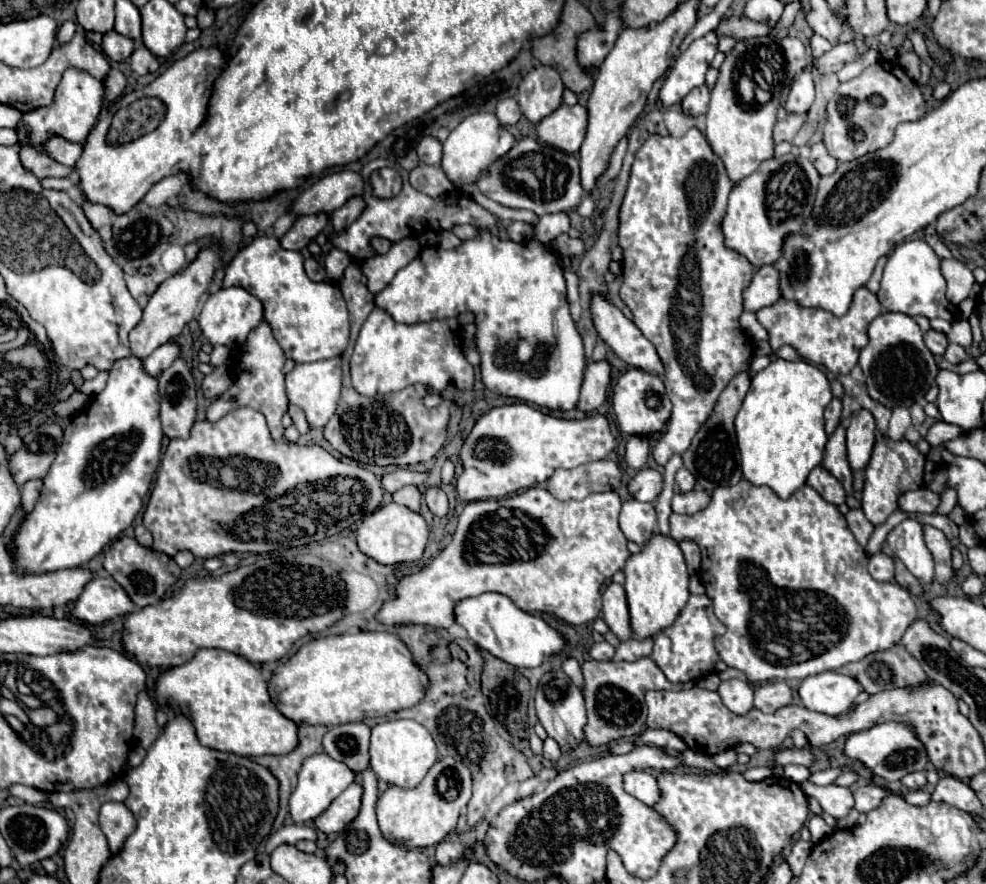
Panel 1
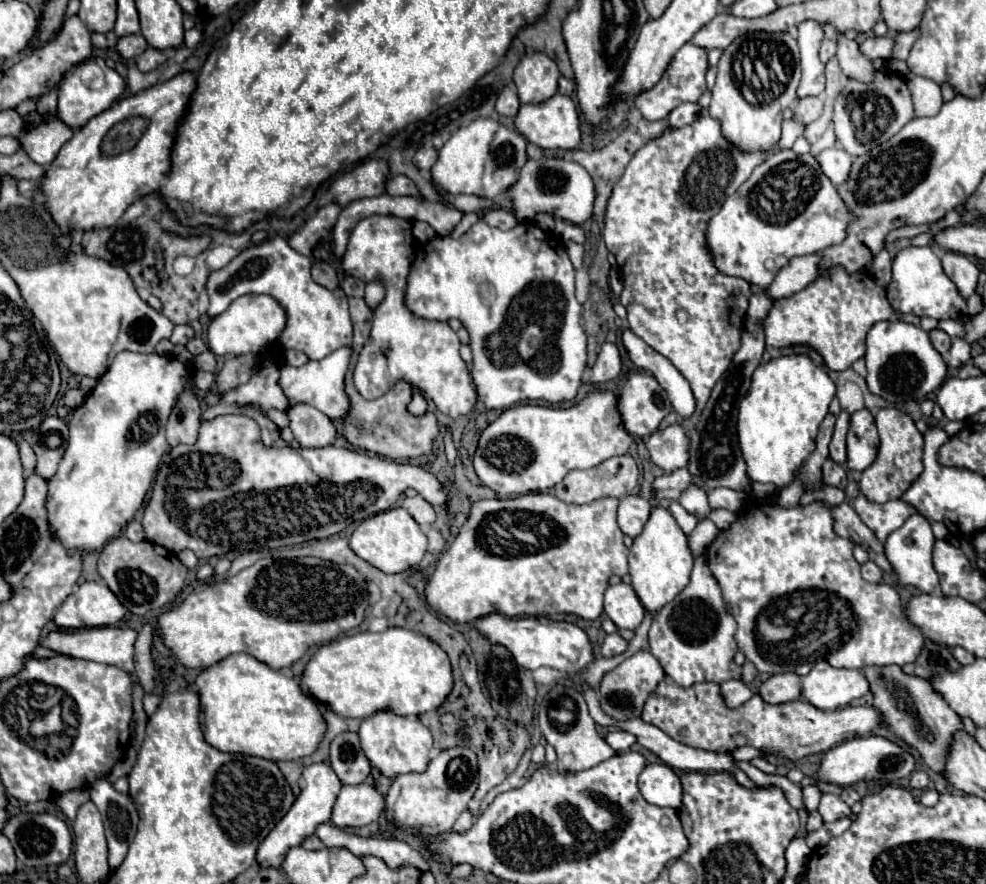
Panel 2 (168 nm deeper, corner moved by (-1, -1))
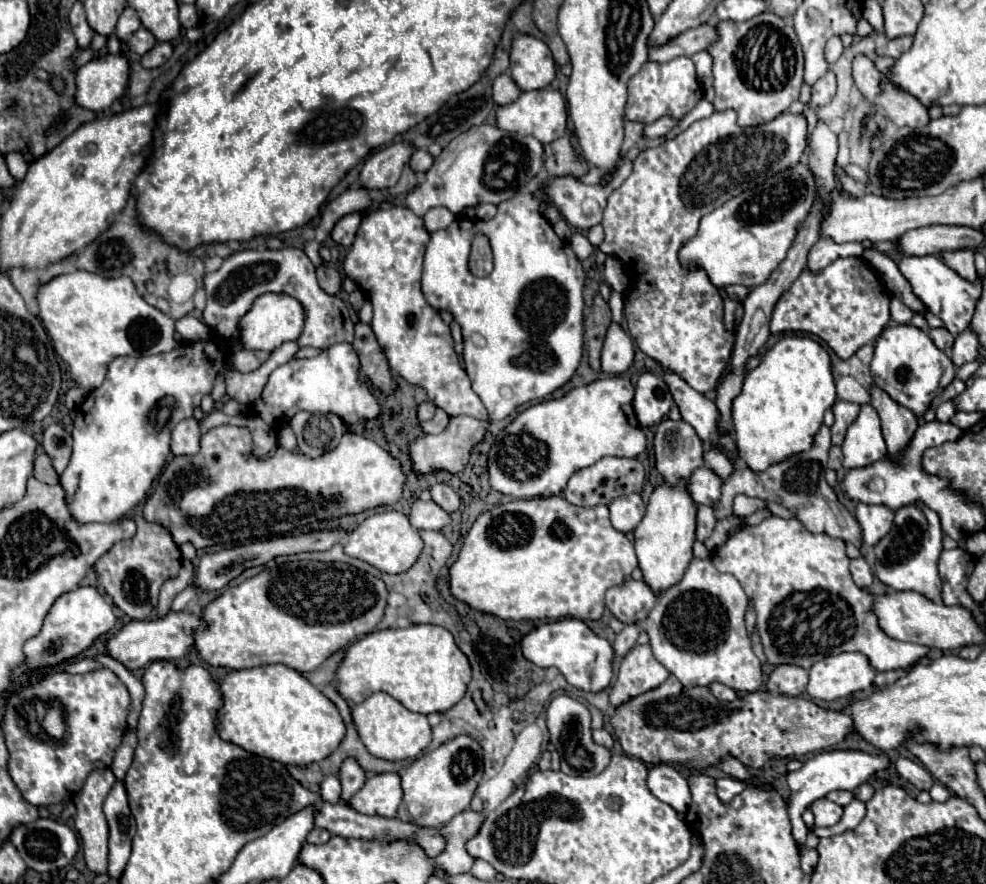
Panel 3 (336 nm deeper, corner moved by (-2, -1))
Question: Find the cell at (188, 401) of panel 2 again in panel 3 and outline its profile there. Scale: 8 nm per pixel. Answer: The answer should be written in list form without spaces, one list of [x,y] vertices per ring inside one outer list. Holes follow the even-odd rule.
[[[193,416],[185,418],[171,432],[171,452],[175,456],[179,456],[179,454],[197,454],[199,438],[201,438],[199,422]]]

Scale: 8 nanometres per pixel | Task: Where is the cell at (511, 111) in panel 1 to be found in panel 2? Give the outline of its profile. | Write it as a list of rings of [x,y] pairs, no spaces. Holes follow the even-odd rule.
[[[506,84],[496,100],[496,112],[502,116],[516,116],[516,110],[520,108],[520,100],[516,94],[514,84]]]

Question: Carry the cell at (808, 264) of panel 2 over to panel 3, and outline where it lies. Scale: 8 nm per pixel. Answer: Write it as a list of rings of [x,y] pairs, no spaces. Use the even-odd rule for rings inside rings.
[[[821,238],[813,250],[809,250],[807,258],[807,270],[813,274],[819,274],[823,268],[827,268],[833,260],[847,258],[847,256],[861,256],[863,246],[859,242],[847,242],[847,244],[835,244],[829,238]]]

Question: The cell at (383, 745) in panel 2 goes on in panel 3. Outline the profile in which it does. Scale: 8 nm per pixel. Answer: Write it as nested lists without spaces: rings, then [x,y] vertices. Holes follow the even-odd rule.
[[[375,692],[361,704],[353,706],[353,722],[365,748],[381,760],[415,760],[431,744],[431,726],[427,716],[407,710],[401,702],[385,692]]]

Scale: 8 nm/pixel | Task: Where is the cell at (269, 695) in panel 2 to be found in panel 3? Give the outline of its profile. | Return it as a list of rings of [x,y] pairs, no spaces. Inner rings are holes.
[[[263,664],[229,672],[221,686],[223,708],[217,732],[243,750],[281,764],[307,766],[327,758],[345,736],[345,724],[335,704],[297,670],[283,664]]]

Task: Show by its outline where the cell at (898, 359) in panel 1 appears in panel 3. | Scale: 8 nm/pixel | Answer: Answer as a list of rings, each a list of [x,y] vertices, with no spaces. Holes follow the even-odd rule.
[[[905,324],[905,326],[887,326],[881,332],[881,336],[875,342],[871,374],[877,388],[885,390],[895,402],[915,412],[915,416],[923,416],[931,400],[937,396],[939,380],[947,366],[949,358],[945,356],[945,352],[941,352],[923,330],[915,328],[913,324]]]

